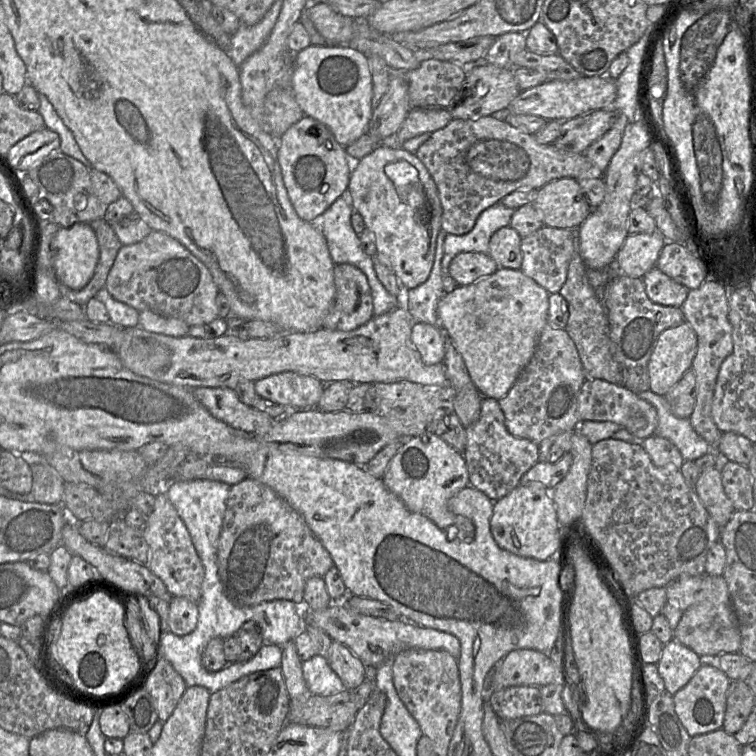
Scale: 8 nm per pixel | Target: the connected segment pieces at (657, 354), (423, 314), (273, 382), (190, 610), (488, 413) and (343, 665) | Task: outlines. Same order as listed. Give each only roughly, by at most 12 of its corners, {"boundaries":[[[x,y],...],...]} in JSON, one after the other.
{"boundaries":[[[687,321],[664,330],[648,362],[650,391],[664,396],[697,353]],[[439,231],[428,279],[403,290],[415,322],[439,325],[444,295],[441,261],[446,236]],[[281,372],[254,382],[257,396],[294,410],[316,408],[325,384]],[[169,601],[168,629],[185,636],[197,626],[198,604]],[[483,397],[465,429],[469,485],[499,500],[539,462]],[[332,641],[328,663],[346,690],[365,680],[365,665]]]}

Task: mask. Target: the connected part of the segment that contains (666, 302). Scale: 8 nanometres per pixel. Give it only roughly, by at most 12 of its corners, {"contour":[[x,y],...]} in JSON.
{"contour":[[656,266],[642,277],[648,298],[680,307],[689,289]]}

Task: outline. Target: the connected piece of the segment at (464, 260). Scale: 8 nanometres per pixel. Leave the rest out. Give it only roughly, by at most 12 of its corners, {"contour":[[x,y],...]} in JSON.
{"contour":[[462,252],[449,266],[458,286],[498,270],[485,253]]}

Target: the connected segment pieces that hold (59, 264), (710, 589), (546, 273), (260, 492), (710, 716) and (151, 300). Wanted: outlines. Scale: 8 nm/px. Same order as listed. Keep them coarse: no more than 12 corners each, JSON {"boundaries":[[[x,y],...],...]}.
{"boundaries":[[[89,223],[60,227],[51,239],[59,283],[90,281],[99,247]],[[702,575],[673,639],[699,656],[739,653],[724,577]],[[576,229],[521,239],[520,270],[549,294],[566,281]],[[231,486],[218,573],[239,607],[303,605],[333,559],[269,486]],[[702,664],[673,696],[691,737],[722,729],[730,682]],[[152,230],[121,246],[105,288],[190,327],[219,317],[208,268]]]}

